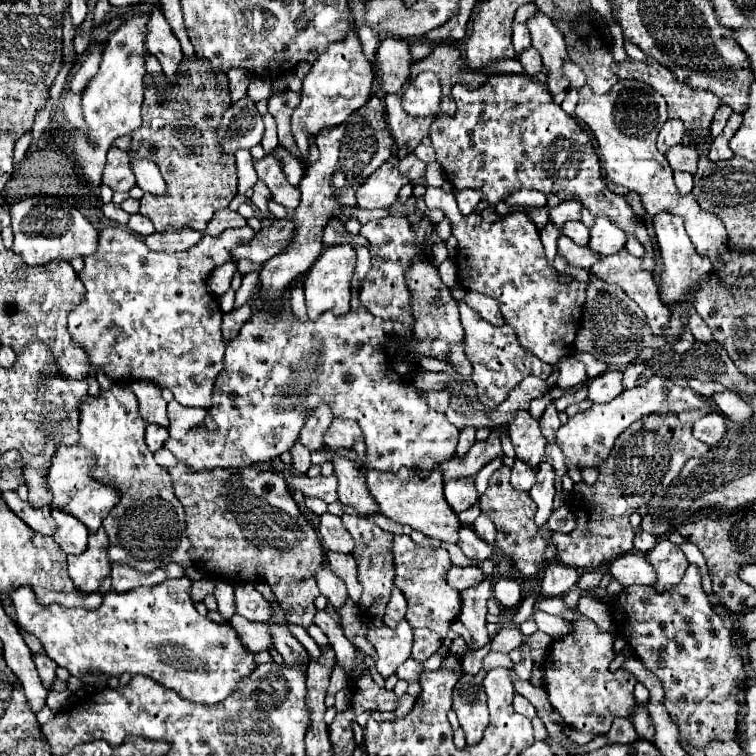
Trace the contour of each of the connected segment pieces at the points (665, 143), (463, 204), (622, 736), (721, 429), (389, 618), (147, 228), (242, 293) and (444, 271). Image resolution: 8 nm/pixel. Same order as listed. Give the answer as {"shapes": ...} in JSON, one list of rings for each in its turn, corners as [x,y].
{"shapes":[[[[667,120],[659,132],[657,148],[659,148],[659,152],[667,152],[671,146],[681,144],[683,138],[685,138],[683,122],[681,120]]],[[[455,190],[455,198],[457,198],[457,204],[459,204],[459,210],[465,216],[475,212],[477,204],[483,200],[483,196],[477,190]]],[[[615,718],[607,735],[610,744],[631,744],[638,739],[633,724],[627,718]]],[[[719,410],[705,414],[693,424],[693,436],[709,446],[719,444],[725,432],[727,432],[727,418]]],[[[393,588],[393,592],[391,592],[391,600],[389,600],[387,610],[385,610],[385,616],[383,616],[385,624],[387,624],[389,628],[395,628],[397,622],[405,618],[405,610],[407,610],[405,596],[403,596],[397,588]]],[[[133,214],[129,218],[129,224],[127,224],[133,232],[141,234],[141,236],[147,236],[147,234],[153,234],[155,232],[155,226],[151,226],[151,220],[141,216],[141,214]]],[[[249,272],[241,280],[241,288],[235,294],[235,308],[249,302],[249,298],[255,298],[259,292],[259,272]]],[[[447,258],[441,266],[439,266],[439,274],[441,274],[441,280],[447,288],[453,288],[457,286],[457,266],[451,258]]]]}

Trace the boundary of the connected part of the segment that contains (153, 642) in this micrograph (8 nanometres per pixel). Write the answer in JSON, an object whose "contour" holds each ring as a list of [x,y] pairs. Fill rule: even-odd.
{"contour":[[[183,576],[183,578],[177,578],[177,580],[167,580],[167,582],[157,584],[157,586],[153,586],[153,588],[135,588],[135,590],[127,590],[127,592],[109,590],[109,592],[103,596],[103,604],[99,606],[99,610],[85,610],[85,608],[65,608],[65,606],[59,606],[59,604],[39,606],[39,602],[37,602],[37,598],[35,598],[35,592],[33,592],[29,586],[21,586],[21,588],[15,590],[15,594],[13,594],[13,604],[15,604],[15,610],[17,610],[17,624],[19,624],[25,632],[29,632],[29,634],[33,634],[35,638],[39,638],[39,642],[41,642],[43,648],[47,650],[49,658],[55,660],[61,668],[69,670],[71,676],[83,676],[83,674],[87,674],[87,672],[91,672],[91,670],[99,670],[99,672],[103,672],[105,676],[121,676],[121,674],[125,674],[125,672],[129,672],[129,674],[143,674],[143,676],[147,676],[147,678],[159,682],[161,686],[165,686],[165,688],[169,688],[169,690],[175,690],[175,692],[177,692],[181,698],[185,698],[185,700],[201,702],[201,704],[217,704],[217,702],[223,702],[223,700],[237,688],[237,684],[239,684],[243,678],[247,678],[247,674],[251,674],[251,672],[257,668],[257,664],[255,664],[253,654],[251,654],[247,648],[243,648],[243,644],[241,644],[241,640],[239,640],[235,628],[233,628],[229,622],[217,624],[217,622],[209,620],[207,616],[201,616],[201,614],[195,610],[189,592],[191,592],[191,580],[189,580],[187,576]]]}

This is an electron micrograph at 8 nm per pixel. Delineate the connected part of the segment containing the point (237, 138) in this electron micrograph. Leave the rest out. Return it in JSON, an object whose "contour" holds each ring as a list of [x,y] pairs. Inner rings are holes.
{"contour":[[[241,98],[231,104],[223,114],[217,134],[225,152],[235,152],[239,148],[249,150],[259,144],[263,136],[263,120],[255,108],[255,102]]]}

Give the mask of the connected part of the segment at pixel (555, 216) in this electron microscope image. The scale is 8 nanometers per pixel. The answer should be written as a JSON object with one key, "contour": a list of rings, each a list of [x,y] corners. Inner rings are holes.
{"contour":[[[571,200],[571,202],[561,202],[559,206],[555,206],[555,208],[551,208],[551,220],[561,228],[567,220],[581,220],[581,202],[575,202],[575,200]]]}

